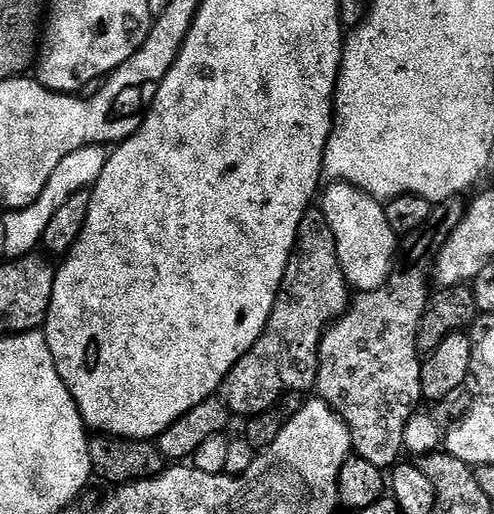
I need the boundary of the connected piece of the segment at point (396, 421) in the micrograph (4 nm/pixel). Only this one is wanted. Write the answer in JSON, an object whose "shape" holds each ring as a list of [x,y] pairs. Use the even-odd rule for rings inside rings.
{"shape":[[[460,197],[435,204],[428,224],[415,236],[416,247],[410,248],[408,255],[399,256],[388,281],[373,291],[359,292],[349,302],[348,310],[325,330],[320,341],[315,394],[343,417],[351,435],[353,452],[380,470],[391,468],[399,462],[404,451],[406,425],[410,417],[417,414],[419,407],[416,406],[422,403],[422,359],[416,346],[420,322],[430,298],[429,257],[435,256],[440,246],[454,233],[454,229],[458,229],[465,210],[465,200]]]}

